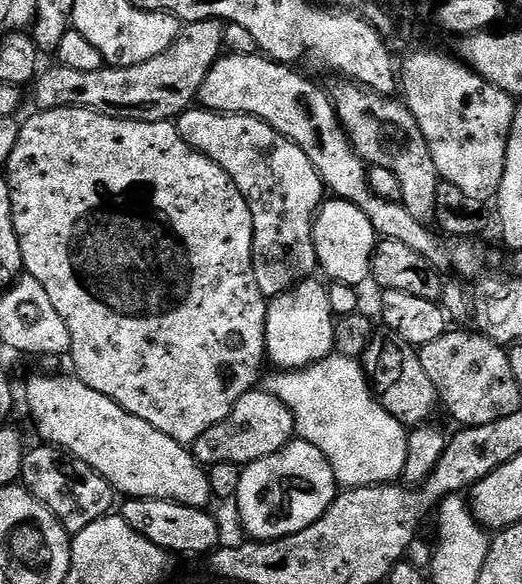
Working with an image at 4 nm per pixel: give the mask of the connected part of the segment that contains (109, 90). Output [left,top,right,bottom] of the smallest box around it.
[33,19,225,123]

